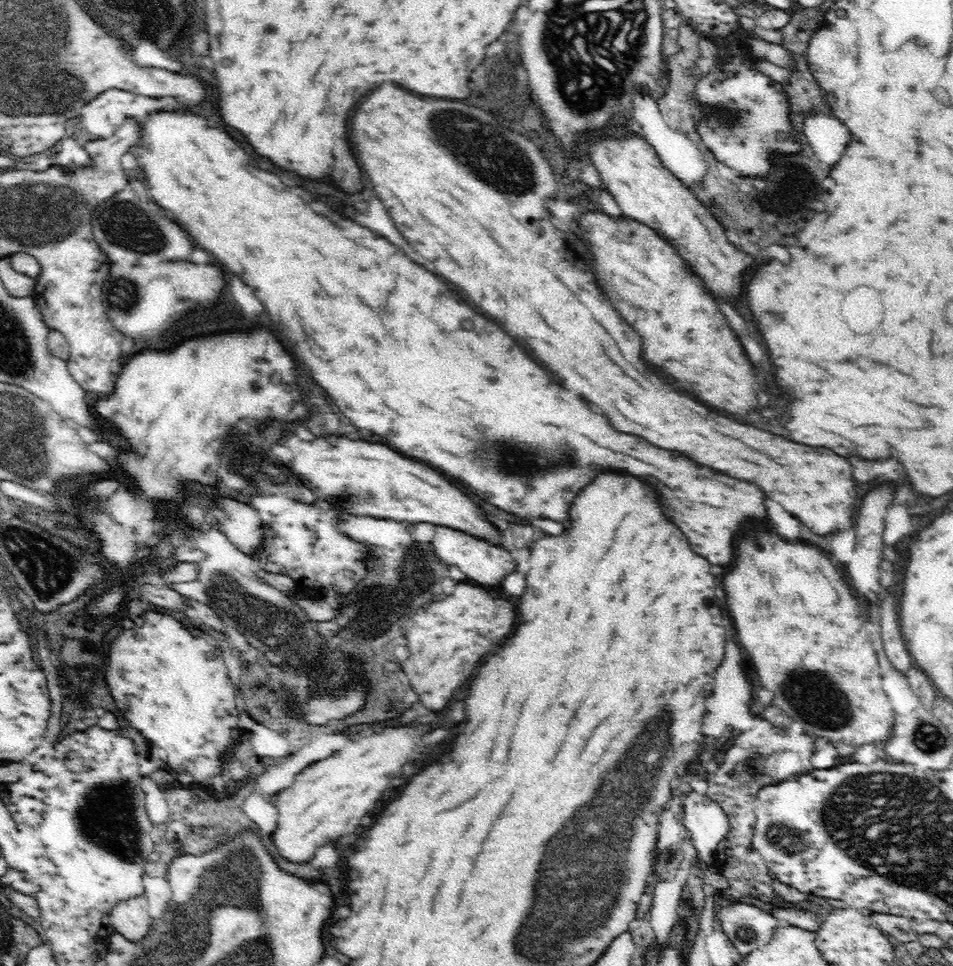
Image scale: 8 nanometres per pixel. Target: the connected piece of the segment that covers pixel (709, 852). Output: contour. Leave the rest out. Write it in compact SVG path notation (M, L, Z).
M691 791L684 796L684 818L681 822L688 829L702 861L714 864L712 856L717 844L730 832L723 808L707 794Z

